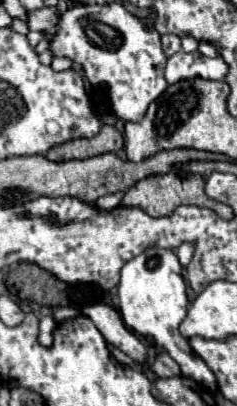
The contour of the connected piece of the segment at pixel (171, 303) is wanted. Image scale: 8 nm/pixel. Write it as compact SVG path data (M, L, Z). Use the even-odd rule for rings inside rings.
M147 248L137 258L129 260L120 272L120 281L117 285L119 308L127 328L135 330L141 336L151 336L167 354L181 366L183 376L193 378L199 384L205 384L209 390L217 390L215 374L209 366L191 350L187 338L179 334L179 324L187 316L187 292L185 282L181 276L181 264L173 250L163 248Z

